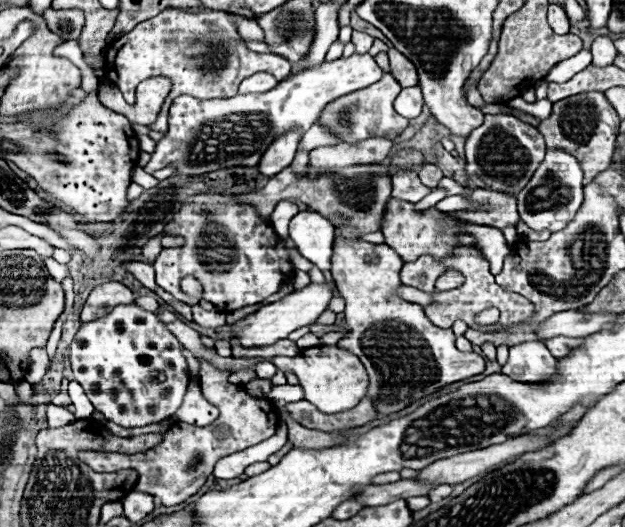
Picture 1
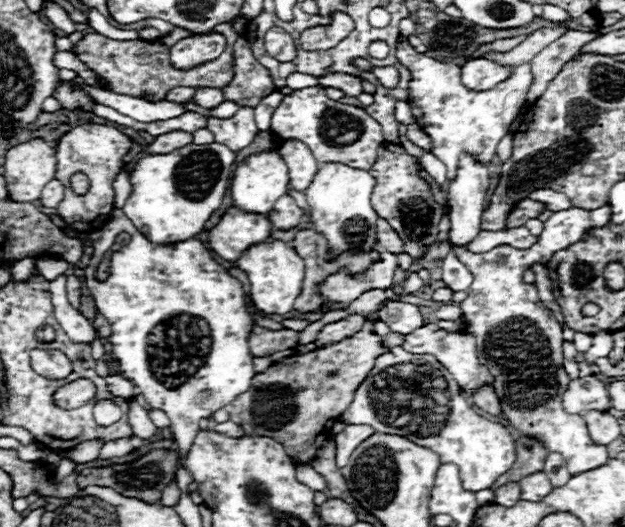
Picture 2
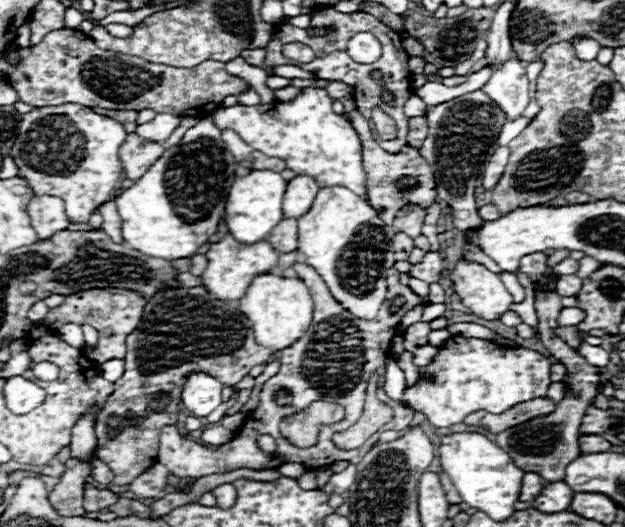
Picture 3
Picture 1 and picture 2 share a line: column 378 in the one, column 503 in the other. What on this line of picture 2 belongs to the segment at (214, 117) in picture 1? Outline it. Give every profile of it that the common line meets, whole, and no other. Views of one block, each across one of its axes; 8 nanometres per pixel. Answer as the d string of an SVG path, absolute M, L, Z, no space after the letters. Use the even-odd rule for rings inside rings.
M484 58L468 60L462 66L462 84L468 90L476 90L476 92L490 90L498 82L506 80L510 70L512 70L510 66L498 66L496 62L488 62Z

